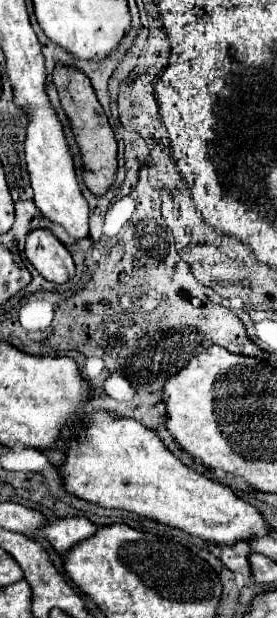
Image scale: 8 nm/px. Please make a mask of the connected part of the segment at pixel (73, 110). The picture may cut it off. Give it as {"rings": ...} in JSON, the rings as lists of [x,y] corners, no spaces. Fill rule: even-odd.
{"rings":[[[57,68],[53,74],[53,82],[59,90],[59,98],[63,104],[63,110],[71,122],[75,140],[79,144],[81,156],[83,156],[83,182],[91,190],[93,196],[101,198],[115,186],[115,174],[117,174],[117,140],[115,134],[107,122],[107,116],[97,100],[97,94],[91,86],[91,80],[79,72],[69,68]]]}

